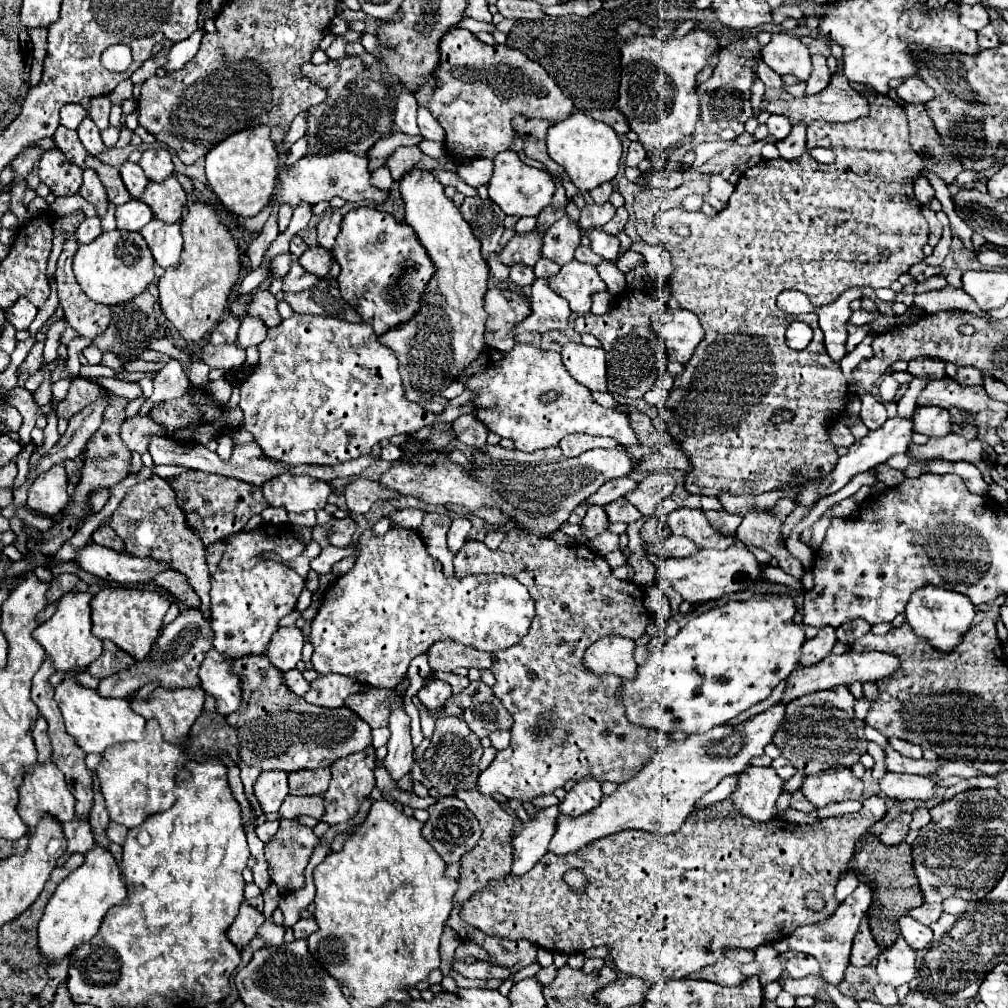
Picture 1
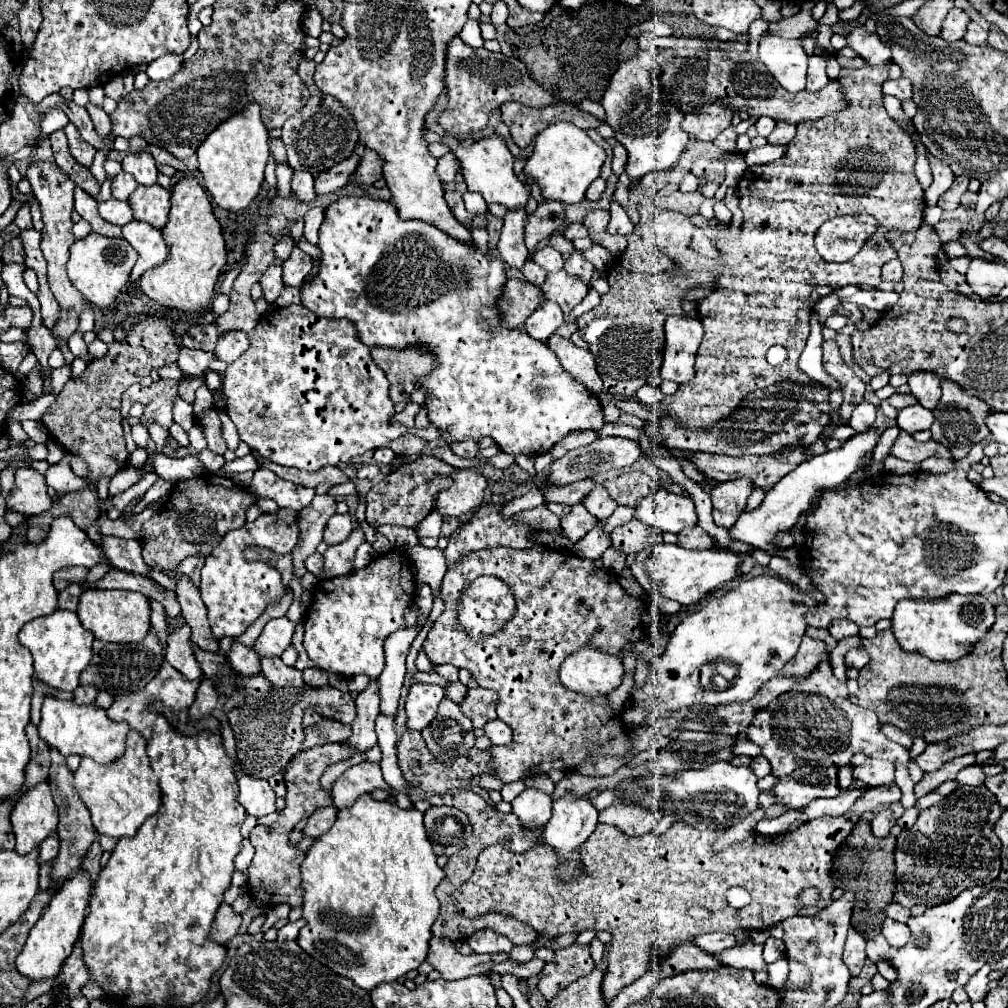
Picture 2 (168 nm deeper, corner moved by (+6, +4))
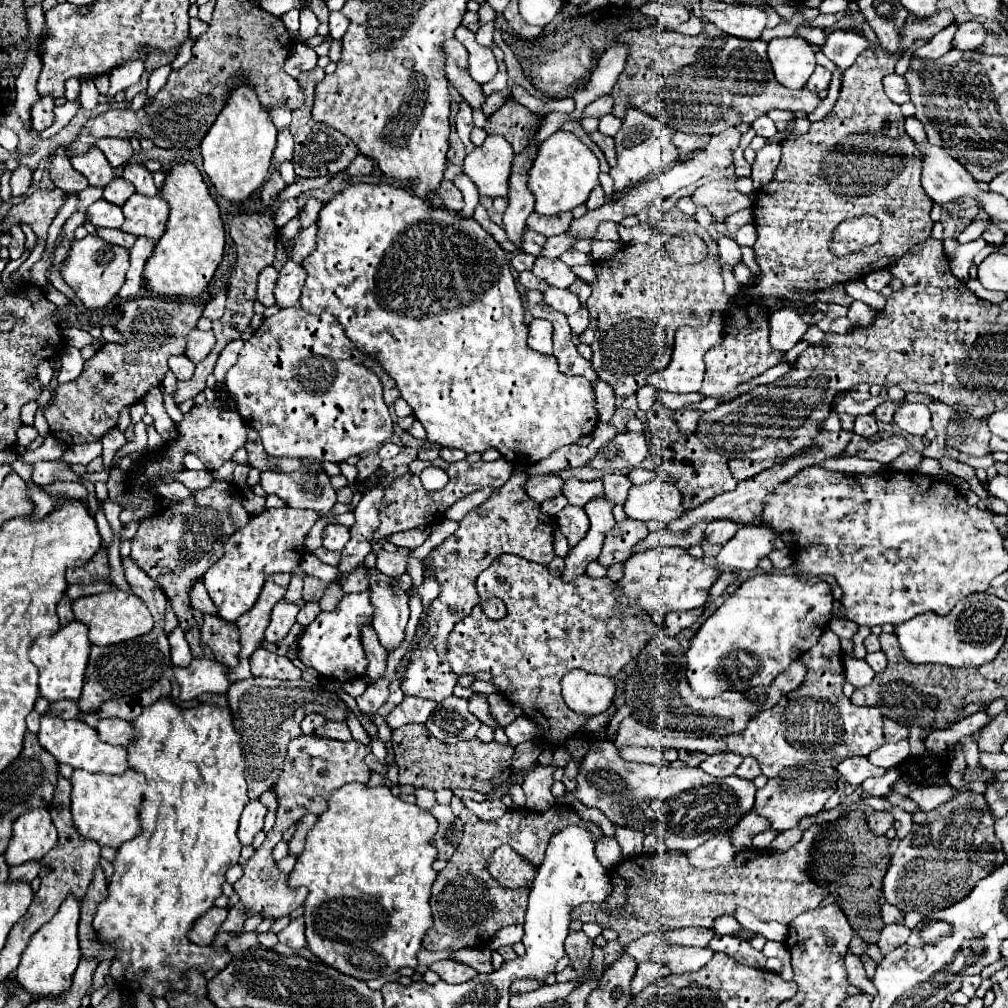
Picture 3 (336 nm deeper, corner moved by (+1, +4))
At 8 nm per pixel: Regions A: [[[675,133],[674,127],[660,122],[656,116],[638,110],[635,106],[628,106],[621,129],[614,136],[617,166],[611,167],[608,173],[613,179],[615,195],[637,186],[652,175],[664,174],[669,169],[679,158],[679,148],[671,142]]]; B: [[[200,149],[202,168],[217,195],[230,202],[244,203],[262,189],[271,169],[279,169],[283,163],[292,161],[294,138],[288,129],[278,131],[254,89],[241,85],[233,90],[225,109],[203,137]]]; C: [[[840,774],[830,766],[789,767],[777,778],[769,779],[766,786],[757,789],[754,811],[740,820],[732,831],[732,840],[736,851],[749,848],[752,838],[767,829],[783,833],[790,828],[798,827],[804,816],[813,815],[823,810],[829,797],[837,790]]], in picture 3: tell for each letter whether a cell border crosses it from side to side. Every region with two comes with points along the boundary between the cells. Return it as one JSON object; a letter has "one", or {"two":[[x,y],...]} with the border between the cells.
{"A":"one","B":{"two":[[278,131],[271,159],[271,168]]},"C":{"two":[[753,811],[764,815],[770,822],[770,828]]}}

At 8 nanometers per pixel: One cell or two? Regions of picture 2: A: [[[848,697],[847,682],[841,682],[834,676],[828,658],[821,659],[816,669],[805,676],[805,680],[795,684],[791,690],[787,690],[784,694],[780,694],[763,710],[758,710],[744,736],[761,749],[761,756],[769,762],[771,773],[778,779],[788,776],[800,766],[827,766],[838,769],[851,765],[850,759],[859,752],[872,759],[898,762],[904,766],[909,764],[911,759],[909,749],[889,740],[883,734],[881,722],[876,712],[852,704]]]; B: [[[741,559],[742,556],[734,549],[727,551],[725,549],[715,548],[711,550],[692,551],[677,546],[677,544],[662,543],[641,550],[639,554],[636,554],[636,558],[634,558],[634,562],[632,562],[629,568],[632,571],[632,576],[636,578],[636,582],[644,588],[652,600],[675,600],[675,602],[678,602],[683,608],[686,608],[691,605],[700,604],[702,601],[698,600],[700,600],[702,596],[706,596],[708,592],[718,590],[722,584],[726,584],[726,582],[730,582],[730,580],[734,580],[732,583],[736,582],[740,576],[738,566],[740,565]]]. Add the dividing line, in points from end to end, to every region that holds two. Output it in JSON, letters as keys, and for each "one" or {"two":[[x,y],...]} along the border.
{"A":"one","B":"one"}

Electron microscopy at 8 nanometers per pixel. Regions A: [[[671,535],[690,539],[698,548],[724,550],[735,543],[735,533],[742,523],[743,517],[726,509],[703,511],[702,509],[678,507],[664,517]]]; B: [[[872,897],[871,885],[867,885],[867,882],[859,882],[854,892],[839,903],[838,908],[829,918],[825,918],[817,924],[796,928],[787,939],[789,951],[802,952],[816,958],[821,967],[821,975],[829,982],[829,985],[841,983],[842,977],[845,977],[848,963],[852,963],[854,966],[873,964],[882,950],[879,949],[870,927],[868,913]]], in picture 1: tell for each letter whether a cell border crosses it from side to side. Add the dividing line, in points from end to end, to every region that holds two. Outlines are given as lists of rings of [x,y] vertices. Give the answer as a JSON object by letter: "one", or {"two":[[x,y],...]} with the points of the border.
{"A":{"two":[[704,511],[703,513],[707,521],[715,529],[724,535],[733,536]]},"B":{"two":[[867,915],[860,921],[857,927],[850,947],[849,962]]}}

